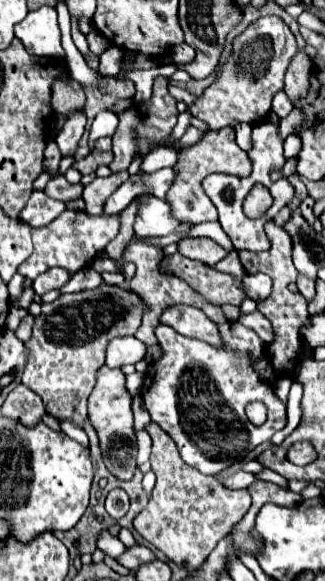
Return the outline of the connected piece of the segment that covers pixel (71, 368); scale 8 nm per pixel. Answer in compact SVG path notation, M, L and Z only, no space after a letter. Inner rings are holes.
M100 284L94 290L62 294L54 302L42 304L42 314L34 322L32 338L26 342L28 360L22 384L34 390L50 416L84 428L88 420L88 396L96 382L96 370L104 364L104 352L112 338L132 336L140 328L144 302L136 292L122 286Z

